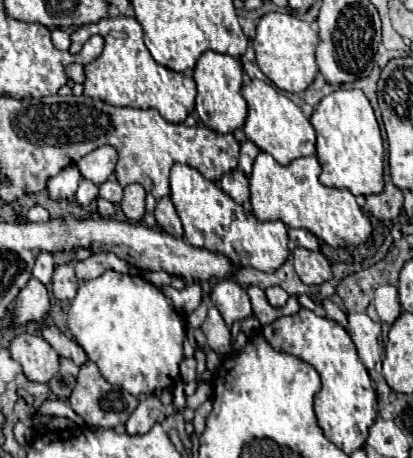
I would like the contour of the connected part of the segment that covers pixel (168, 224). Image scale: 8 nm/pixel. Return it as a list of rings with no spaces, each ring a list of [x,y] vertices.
[[[164,196],[162,200],[158,200],[156,210],[154,210],[154,216],[156,216],[158,226],[164,232],[168,232],[168,234],[172,234],[176,238],[182,238],[184,236],[184,228],[182,228],[182,222],[180,222],[180,216],[176,214],[176,208],[174,208],[170,196]]]

